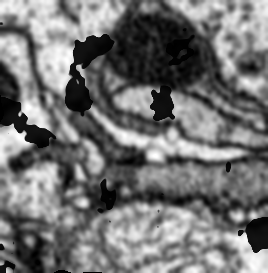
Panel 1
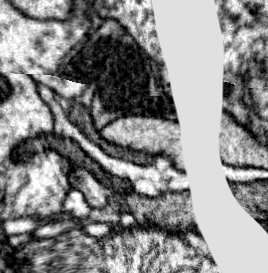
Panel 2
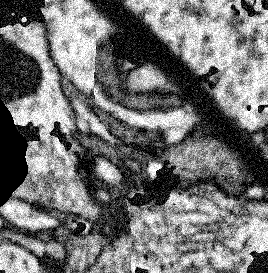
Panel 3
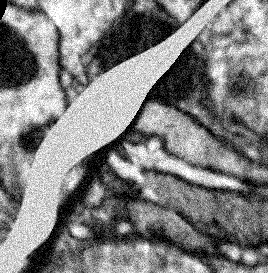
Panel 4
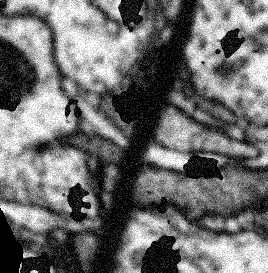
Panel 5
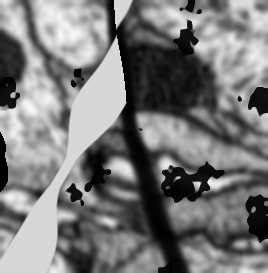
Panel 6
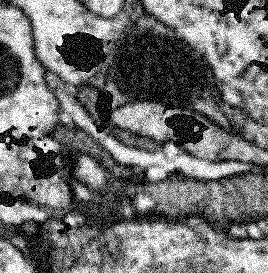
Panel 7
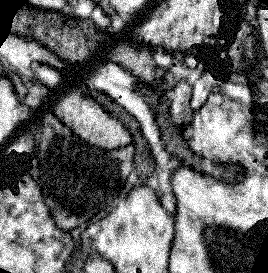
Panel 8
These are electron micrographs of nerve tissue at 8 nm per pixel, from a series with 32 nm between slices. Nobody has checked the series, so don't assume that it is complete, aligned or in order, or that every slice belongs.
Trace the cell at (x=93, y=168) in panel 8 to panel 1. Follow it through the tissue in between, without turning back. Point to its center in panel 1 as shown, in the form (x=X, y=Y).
(x=156, y=46)

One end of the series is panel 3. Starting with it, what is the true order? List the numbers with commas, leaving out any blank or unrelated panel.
3, 6, 7, 5, 1, 4, 2, 8

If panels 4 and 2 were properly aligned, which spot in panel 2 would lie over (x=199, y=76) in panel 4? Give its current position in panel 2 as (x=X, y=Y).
(x=157, y=81)

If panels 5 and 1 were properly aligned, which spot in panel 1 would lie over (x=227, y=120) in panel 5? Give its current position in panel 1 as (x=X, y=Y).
(x=253, y=112)

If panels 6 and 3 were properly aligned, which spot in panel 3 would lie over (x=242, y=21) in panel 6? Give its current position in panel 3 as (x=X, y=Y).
(x=198, y=4)

